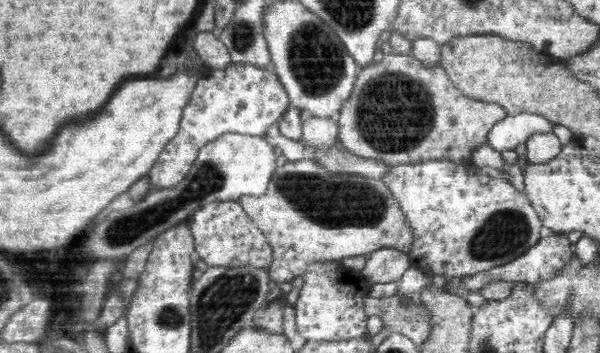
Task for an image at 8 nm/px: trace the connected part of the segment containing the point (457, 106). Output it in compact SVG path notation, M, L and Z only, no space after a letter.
M395 29L389 43L393 53L384 55L378 63L362 67L359 76L356 76L354 92L344 104L344 116L336 117L340 142L353 156L380 160L390 167L432 160L470 165L472 154L482 147L482 144L488 144L488 132L491 132L496 123L506 118L505 108L499 104L464 96L440 64L426 67L414 58L410 54L412 42Z

